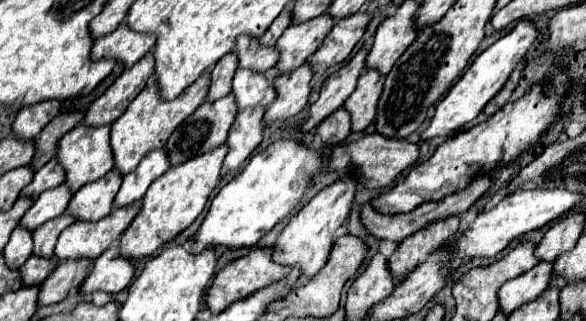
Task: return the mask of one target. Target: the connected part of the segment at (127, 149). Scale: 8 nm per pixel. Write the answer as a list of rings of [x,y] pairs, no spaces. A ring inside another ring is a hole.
[[[209,71],[205,75],[201,75],[201,79],[197,79],[197,83],[187,87],[177,99],[173,99],[169,103],[161,103],[161,99],[157,99],[157,87],[153,87],[153,83],[149,83],[131,101],[127,111],[111,125],[111,149],[113,149],[115,169],[121,175],[127,175],[139,165],[139,161],[149,151],[161,149],[167,143],[167,139],[171,137],[171,133],[175,131],[175,127],[203,103],[205,95],[207,95],[207,87],[209,87]]]

